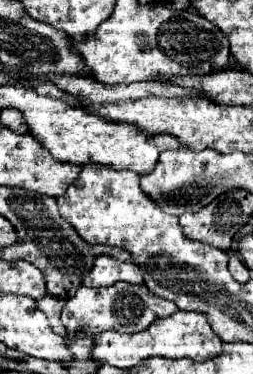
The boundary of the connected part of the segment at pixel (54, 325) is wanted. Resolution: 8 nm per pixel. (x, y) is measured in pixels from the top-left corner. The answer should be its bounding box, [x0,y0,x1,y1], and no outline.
[37,295,65,335]

